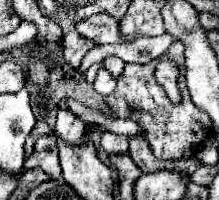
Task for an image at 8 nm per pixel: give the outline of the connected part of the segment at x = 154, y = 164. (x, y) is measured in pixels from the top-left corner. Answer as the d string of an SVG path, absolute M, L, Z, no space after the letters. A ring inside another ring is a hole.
M131 138L129 140L129 156L133 158L133 162L141 168L141 172L157 172L157 170L177 170L177 172L185 172L189 174L193 168L197 168L197 160L189 158L189 160L177 160L177 162L165 162L153 156L149 144L143 138Z

